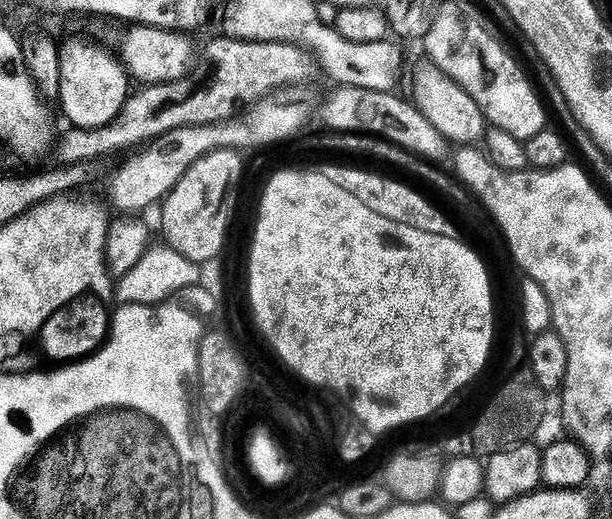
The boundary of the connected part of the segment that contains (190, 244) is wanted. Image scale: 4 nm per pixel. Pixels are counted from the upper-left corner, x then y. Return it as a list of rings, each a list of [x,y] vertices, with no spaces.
[[[214,149],[203,155],[161,202],[162,233],[166,236],[165,244],[175,249],[184,259],[195,265],[205,266],[205,261],[214,261],[223,256],[222,227],[212,227],[212,215],[218,207],[220,195],[228,183],[230,175],[243,171],[244,157],[237,149]]]

